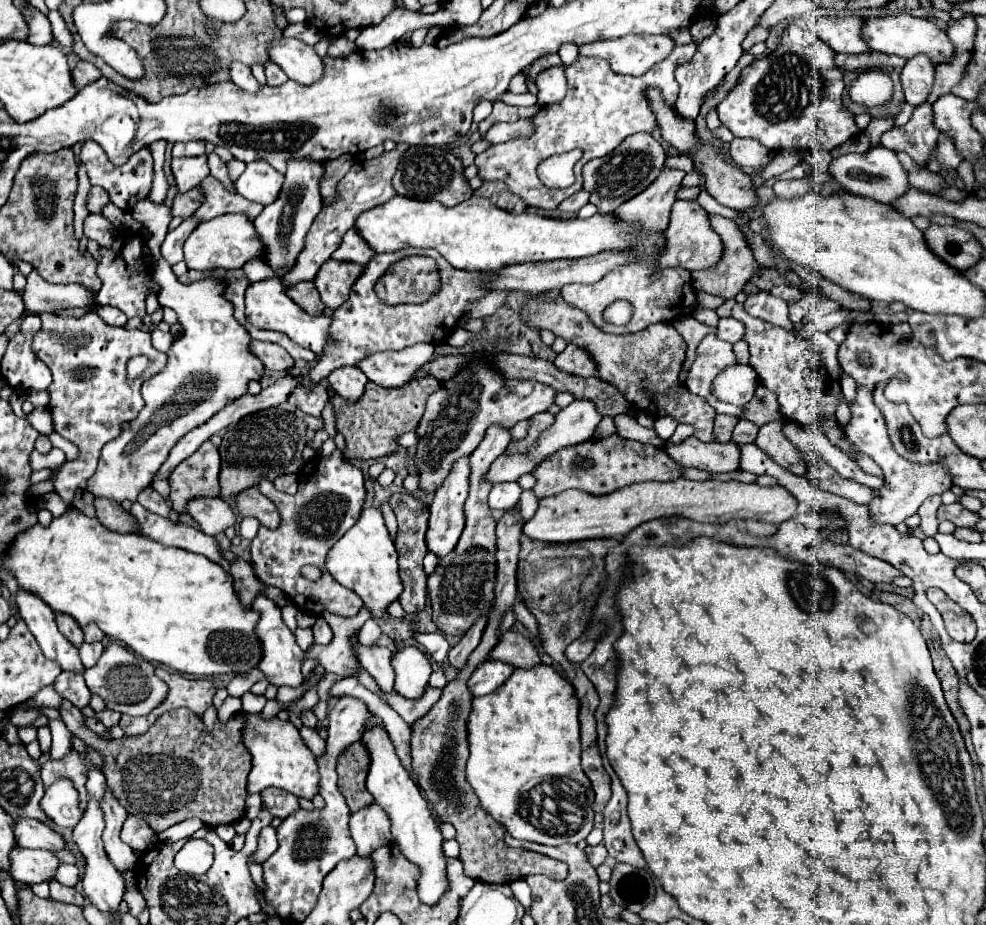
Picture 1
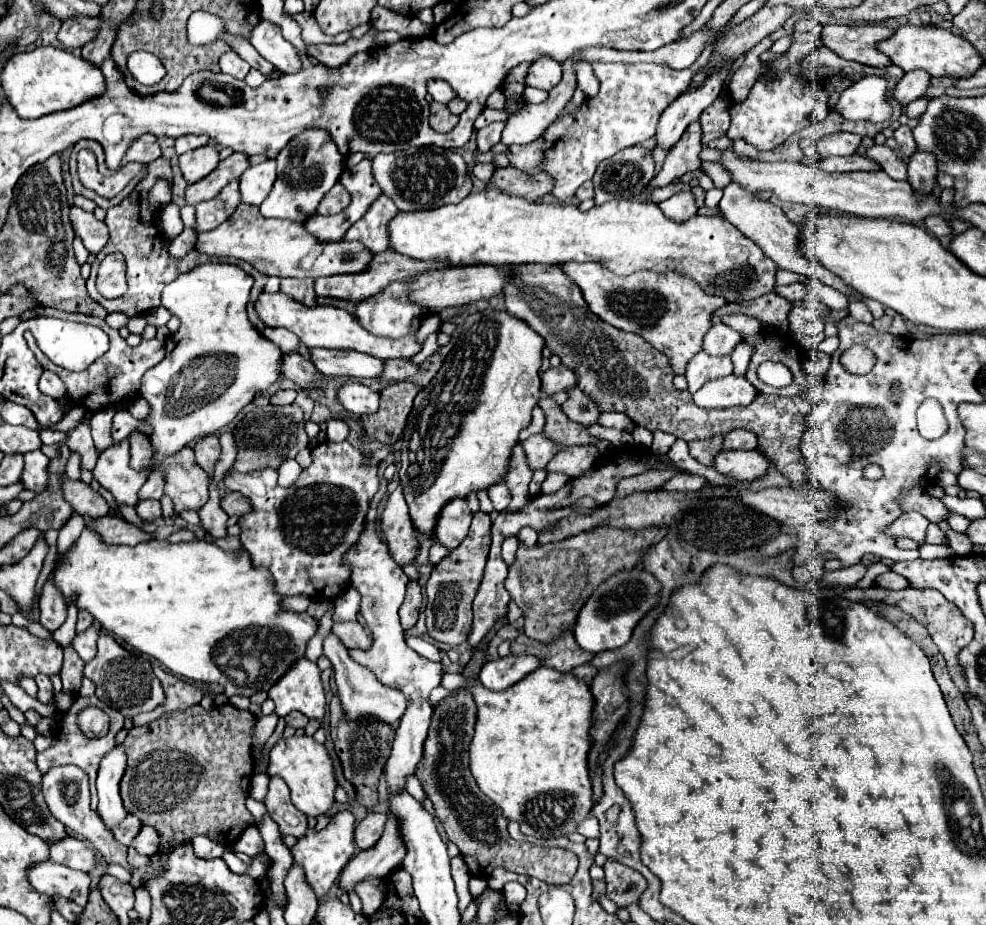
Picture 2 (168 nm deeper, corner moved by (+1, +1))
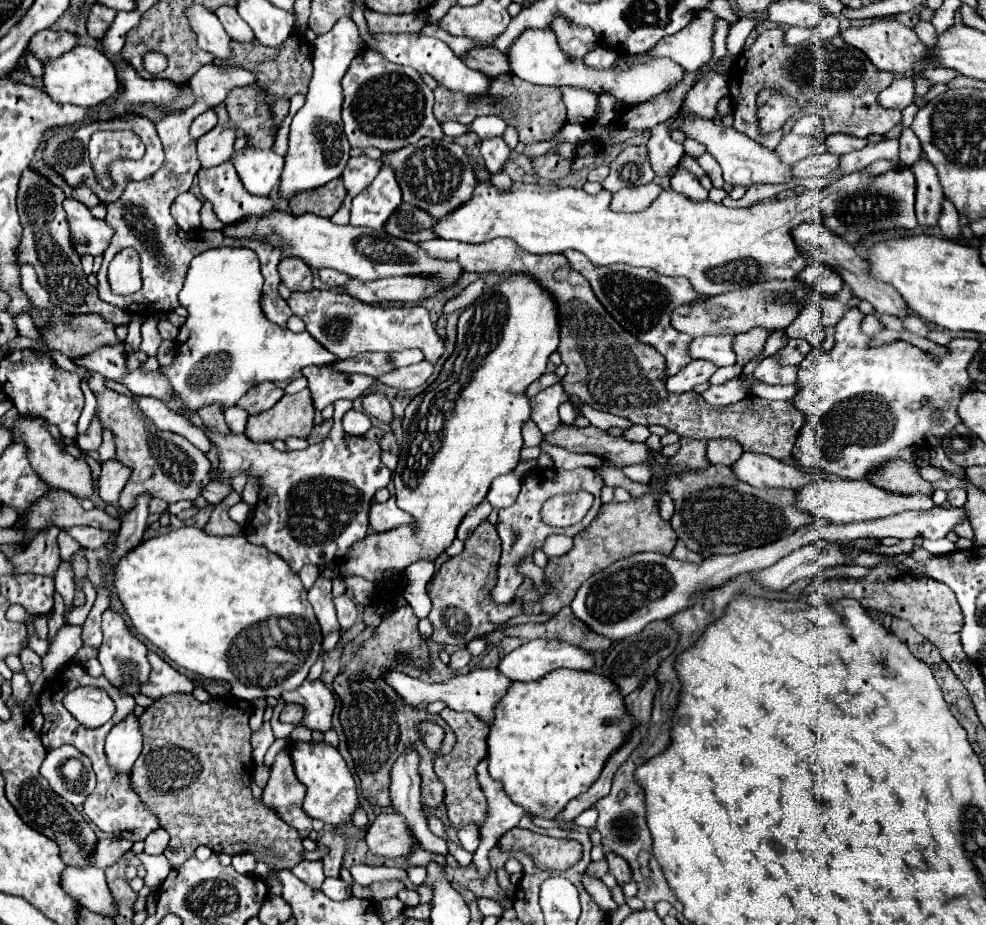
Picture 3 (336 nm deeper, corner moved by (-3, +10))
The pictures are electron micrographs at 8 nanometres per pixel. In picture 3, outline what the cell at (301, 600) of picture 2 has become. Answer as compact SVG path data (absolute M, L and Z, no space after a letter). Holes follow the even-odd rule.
M308 567L308 569L302 569L302 573L300 573L300 581L302 581L302 585L304 585L304 589L306 591L310 591L310 587L314 585L314 581L316 581L316 577L320 575L320 571L318 569L312 569L312 567Z

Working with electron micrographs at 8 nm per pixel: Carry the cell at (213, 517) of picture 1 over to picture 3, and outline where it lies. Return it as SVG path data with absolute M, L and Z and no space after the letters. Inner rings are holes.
M94 373L88 381L92 393L98 399L96 413L104 427L110 427L116 435L116 459L128 467L134 469L128 485L124 487L120 495L120 509L128 511L134 505L134 499L148 491L152 497L164 499L166 503L176 503L182 499L194 501L200 495L200 489L210 483L210 461L208 457L196 449L188 439L182 435L160 431L126 395L120 395L104 385L104 377L100 373Z

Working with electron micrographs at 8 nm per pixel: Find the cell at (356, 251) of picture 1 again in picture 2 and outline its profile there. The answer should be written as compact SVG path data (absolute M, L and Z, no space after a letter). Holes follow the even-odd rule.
M380 194L380 198L372 202L366 214L348 228L344 240L358 240L374 254L384 252L388 248L388 222L396 214L396 204L386 194Z

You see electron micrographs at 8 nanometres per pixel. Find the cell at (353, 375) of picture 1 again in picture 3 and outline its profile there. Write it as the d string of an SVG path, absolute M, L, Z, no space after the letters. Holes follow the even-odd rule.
M380 391L366 393L366 395L362 397L362 407L364 407L364 413L374 415L374 417L378 417L380 421L386 421L386 423L392 421L392 407L390 407L386 395L380 393Z

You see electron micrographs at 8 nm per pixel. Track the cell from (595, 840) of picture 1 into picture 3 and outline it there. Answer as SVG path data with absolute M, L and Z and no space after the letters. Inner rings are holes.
M590 807L588 811L580 813L580 815L574 819L574 823L580 825L580 827L586 827L586 829L594 829L594 827L596 827L596 819L598 819L598 813L596 813L594 807Z

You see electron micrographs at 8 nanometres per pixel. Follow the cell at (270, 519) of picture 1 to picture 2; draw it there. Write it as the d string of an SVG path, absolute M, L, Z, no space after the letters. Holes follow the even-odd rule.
M228 492L222 500L220 500L220 508L228 514L228 516L242 516L246 514L250 508L248 508L248 500L238 494L238 492Z

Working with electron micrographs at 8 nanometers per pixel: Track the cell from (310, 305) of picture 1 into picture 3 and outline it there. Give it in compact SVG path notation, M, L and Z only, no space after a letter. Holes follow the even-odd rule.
M284 257L280 261L280 277L282 283L290 291L310 291L312 289L312 271L304 261L296 257Z

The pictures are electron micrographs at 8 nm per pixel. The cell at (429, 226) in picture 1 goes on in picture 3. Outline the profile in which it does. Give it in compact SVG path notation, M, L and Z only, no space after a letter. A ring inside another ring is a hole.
M910 169L888 171L884 177L876 177L876 181L860 181L854 173L842 177L830 187L820 191L806 191L802 195L772 201L772 203L756 203L748 209L740 207L724 207L720 203L694 203L686 201L676 191L662 191L652 205L640 213L616 213L610 209L610 193L600 191L598 195L588 195L582 189L558 187L558 185L532 185L514 181L510 189L500 191L492 183L478 181L472 197L462 203L458 209L448 213L442 219L436 219L432 225L432 233L438 239L454 239L462 243L486 243L498 237L512 239L520 249L534 255L548 253L564 253L566 249L576 249L584 253L594 265L614 265L626 263L632 267L650 267L660 275L668 277L688 277L692 287L704 295L720 295L736 289L744 289L754 283L774 281L774 279L792 279L798 273L798 257L800 267L810 265L812 261L804 259L796 245L790 239L792 227L810 221L820 223L832 233L846 237L846 241L854 243L864 235L886 231L886 229L914 229L914 177Z

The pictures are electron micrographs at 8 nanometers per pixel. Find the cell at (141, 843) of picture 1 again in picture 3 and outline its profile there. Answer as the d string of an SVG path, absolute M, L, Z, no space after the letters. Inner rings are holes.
M160 827L156 831L152 831L146 839L144 839L144 845L146 845L146 853L148 855L162 855L164 849L168 847L168 841L170 841L170 835Z

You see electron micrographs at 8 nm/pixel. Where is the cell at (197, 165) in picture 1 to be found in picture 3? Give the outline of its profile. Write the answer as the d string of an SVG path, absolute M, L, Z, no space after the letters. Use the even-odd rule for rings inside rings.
M216 125L212 131L200 137L196 143L198 143L198 161L202 169L210 169L228 161L234 155L234 139L236 139L234 129L222 125Z

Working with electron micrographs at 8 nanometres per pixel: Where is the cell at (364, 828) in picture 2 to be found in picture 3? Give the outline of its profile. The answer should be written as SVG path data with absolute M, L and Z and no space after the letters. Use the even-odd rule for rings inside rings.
M394 811L376 815L366 831L366 843L372 853L384 857L400 857L416 849L408 825L404 825L404 819Z

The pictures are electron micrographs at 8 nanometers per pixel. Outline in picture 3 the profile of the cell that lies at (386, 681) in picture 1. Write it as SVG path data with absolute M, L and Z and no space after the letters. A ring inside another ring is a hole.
M340 595L334 599L334 605L336 605L336 611L338 611L338 621L342 625L342 629L350 629L354 623L356 623L356 617L358 617L358 609L356 609L356 603L348 597L348 595Z

